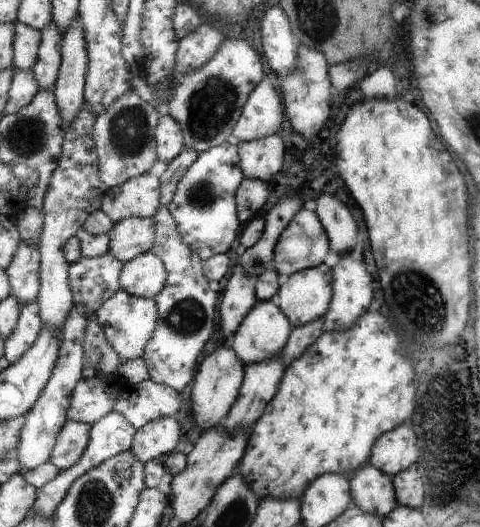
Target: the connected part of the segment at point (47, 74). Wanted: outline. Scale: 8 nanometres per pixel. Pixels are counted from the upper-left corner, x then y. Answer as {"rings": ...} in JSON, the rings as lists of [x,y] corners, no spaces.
{"rings":[[[53,21],[42,32],[43,41],[41,41],[39,59],[37,59],[34,72],[41,89],[53,89],[58,83],[63,65],[64,31],[59,27],[59,23]]]}

